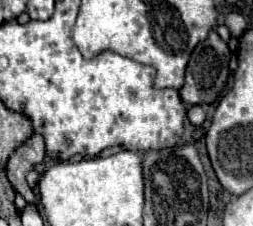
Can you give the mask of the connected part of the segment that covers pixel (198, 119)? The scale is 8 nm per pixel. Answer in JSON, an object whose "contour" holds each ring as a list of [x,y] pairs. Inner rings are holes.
{"contour":[[[189,105],[189,107],[187,107],[187,117],[189,117],[189,121],[191,121],[195,127],[203,125],[205,119],[207,119],[207,115],[205,115],[205,111],[203,111],[201,105]]]}

